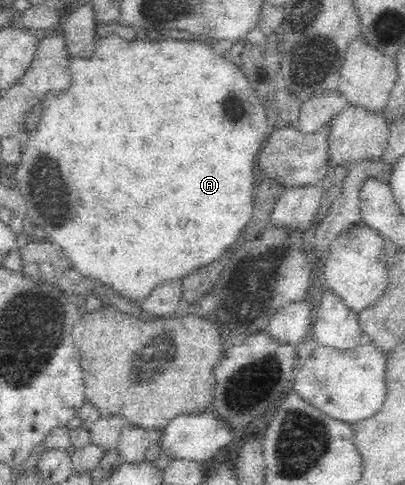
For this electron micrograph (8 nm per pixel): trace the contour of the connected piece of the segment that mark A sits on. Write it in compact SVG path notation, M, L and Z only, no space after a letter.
M110 34L106 38L96 38L89 59L70 58L66 71L66 89L60 96L48 97L43 102L37 134L28 138L27 146L22 152L17 190L24 199L27 216L36 226L43 228L47 241L61 248L73 276L91 278L94 282L111 286L111 295L136 301L147 296L153 286L165 280L179 280L191 274L197 266L209 264L211 260L222 257L227 246L235 246L241 238L239 230L248 224L252 215L251 186L254 184L251 168L255 167L256 156L260 151L259 144L262 145L266 141L274 125L267 108L258 100L256 91L241 68L229 62L227 58L220 58L213 48L202 42L172 39L127 42Z

